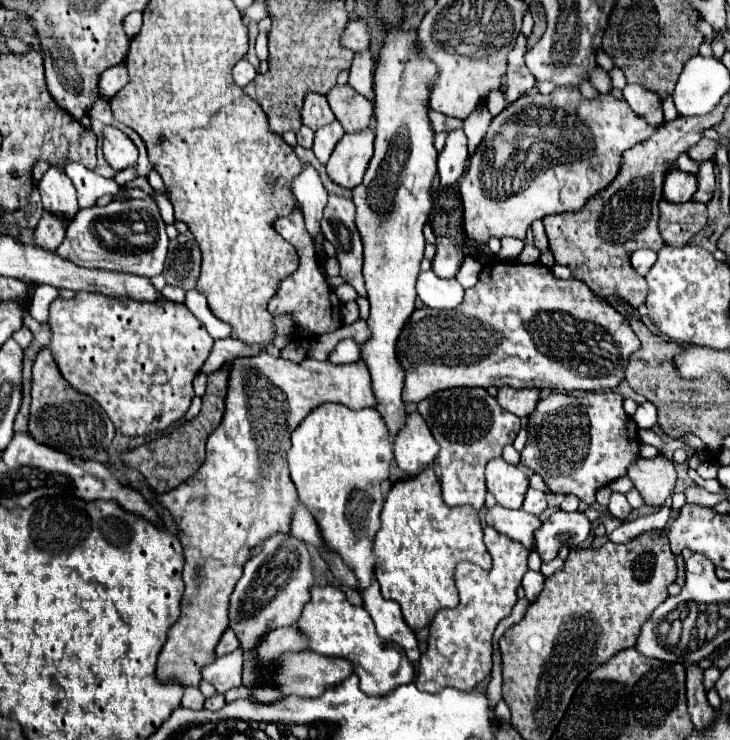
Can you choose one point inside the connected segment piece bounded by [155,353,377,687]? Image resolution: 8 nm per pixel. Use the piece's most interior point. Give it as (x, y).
(242, 494)

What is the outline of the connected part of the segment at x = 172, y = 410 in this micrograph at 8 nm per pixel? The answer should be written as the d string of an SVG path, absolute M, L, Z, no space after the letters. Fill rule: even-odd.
M77 293L75 299L55 299L49 307L53 351L63 377L81 393L91 395L109 415L115 429L125 435L145 435L163 431L179 421L191 405L191 381L209 357L211 335L201 321L185 307L167 299L133 301L127 297L105 297L99 293Z

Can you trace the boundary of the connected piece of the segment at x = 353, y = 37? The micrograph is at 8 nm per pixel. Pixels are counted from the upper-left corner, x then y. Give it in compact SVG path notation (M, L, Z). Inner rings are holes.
M349 21L343 35L341 35L341 43L343 47L351 49L353 53L365 51L369 45L369 31L367 25L361 21Z

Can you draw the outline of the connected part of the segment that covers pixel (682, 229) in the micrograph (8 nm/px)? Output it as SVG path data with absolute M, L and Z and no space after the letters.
M663 199L659 209L659 231L663 241L671 247L687 245L691 237L695 237L707 225L707 207L703 203L687 201L683 205L675 205Z

